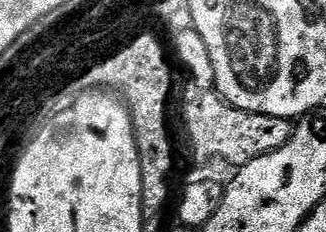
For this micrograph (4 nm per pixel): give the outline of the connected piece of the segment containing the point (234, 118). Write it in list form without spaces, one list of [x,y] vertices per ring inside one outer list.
[[[214,91],[201,92],[198,97],[198,103],[192,103],[186,109],[186,127],[194,153],[200,161],[218,158],[237,169],[247,165],[252,159],[259,158],[262,153],[276,151],[284,143],[288,143],[294,133],[293,120],[244,112]]]

